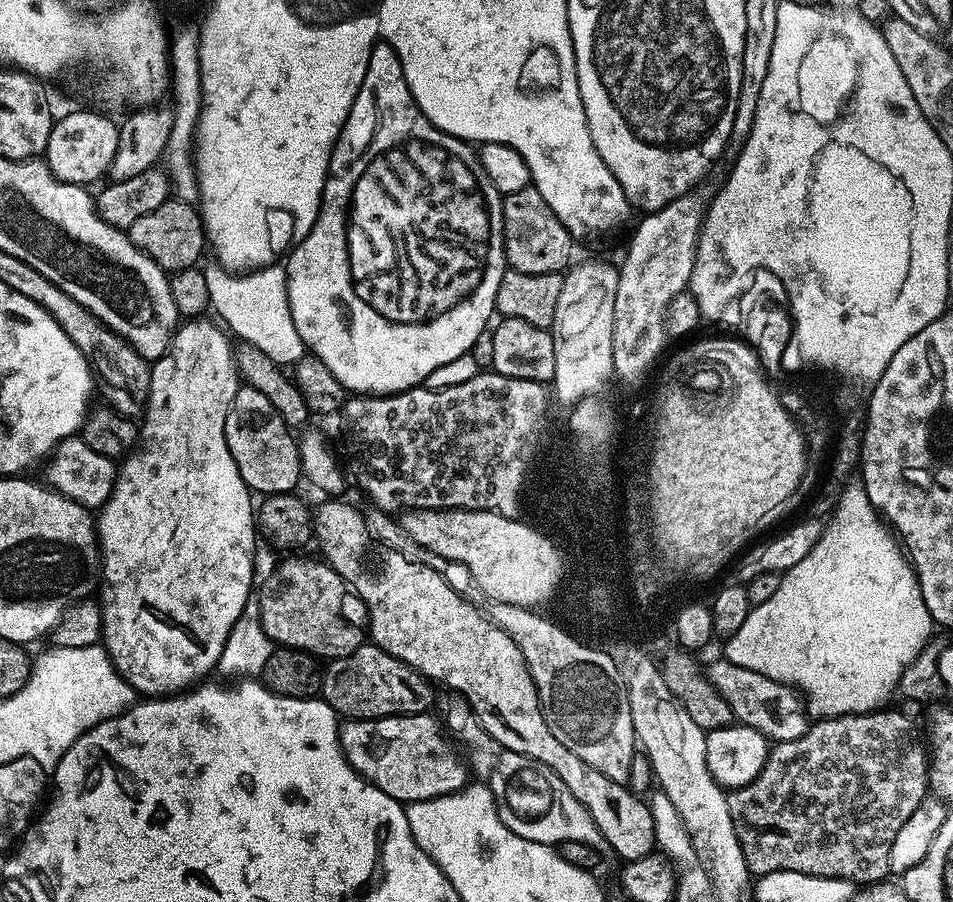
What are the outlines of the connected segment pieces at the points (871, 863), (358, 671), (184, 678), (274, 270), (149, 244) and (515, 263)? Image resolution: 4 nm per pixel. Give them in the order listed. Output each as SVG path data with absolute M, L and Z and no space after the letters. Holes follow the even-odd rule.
M888 710L817 719L808 732L802 734L802 738L779 741L769 751L766 762L754 782L741 788L733 788L727 793L730 816L742 818L746 822L748 818L752 820L752 816L756 814L762 814L764 822L768 820L770 824L778 824L780 828L798 836L796 846L790 846L790 850L752 852L748 864L749 873L762 877L771 872L797 872L822 878L851 880L860 886L872 886L889 875L890 846L894 846L894 837L898 835L898 830L902 830L906 818L910 818L910 814L914 814L914 810L918 810L918 806L929 795L930 756L926 751L921 729L920 732L916 729L915 722L906 713L884 711ZM828 792L834 792L830 798L834 800L834 806L830 808L834 812L834 818L830 818L834 820L834 826L824 828L824 824L820 824L818 820L820 808L828 808Z
M366 642L348 656L337 656L323 669L322 699L341 717L354 720L377 720L383 716L424 714L436 700L428 677L406 662L394 659L386 650Z
M185 319L172 336L167 352L151 365L152 377L148 383L146 411L142 416L144 449L142 449L142 444L139 450L133 451L119 465L116 486L103 508L99 509L96 521L102 559L102 593L104 592L102 646L108 651L112 664L119 669L120 676L126 682L130 682L130 686L135 688L137 693L148 698L176 694L203 681L207 677L204 675L217 667L219 656L222 654L223 647L226 646L227 636L254 592L252 563L256 560L258 516L254 511L254 500L252 504L253 493L238 470L238 462L234 462L234 454L230 454L230 446L226 446L226 414L230 402L234 402L234 394L242 386L242 377L237 371L237 353L234 347L232 348L231 342L233 341L229 333L215 319L212 319L213 321L208 319Z
M220 262L213 263L209 268L205 267L203 273L211 311L217 312L215 315L222 321L223 327L233 337L241 336L245 345L262 350L279 366L292 366L301 360L306 354L306 347L291 314L287 271L279 263L274 263L237 274Z
M170 198L165 204L158 206L158 210L150 210L150 214L142 214L138 222L134 222L126 229L134 246L138 246L138 250L146 253L168 274L183 268L197 267L201 263L199 260L204 252L204 246L206 250L206 229L202 216L191 203L181 200Z
M536 187L504 196L504 253L509 269L526 274L563 273L573 259L572 244L574 237L558 222L558 214L546 206L546 198Z

